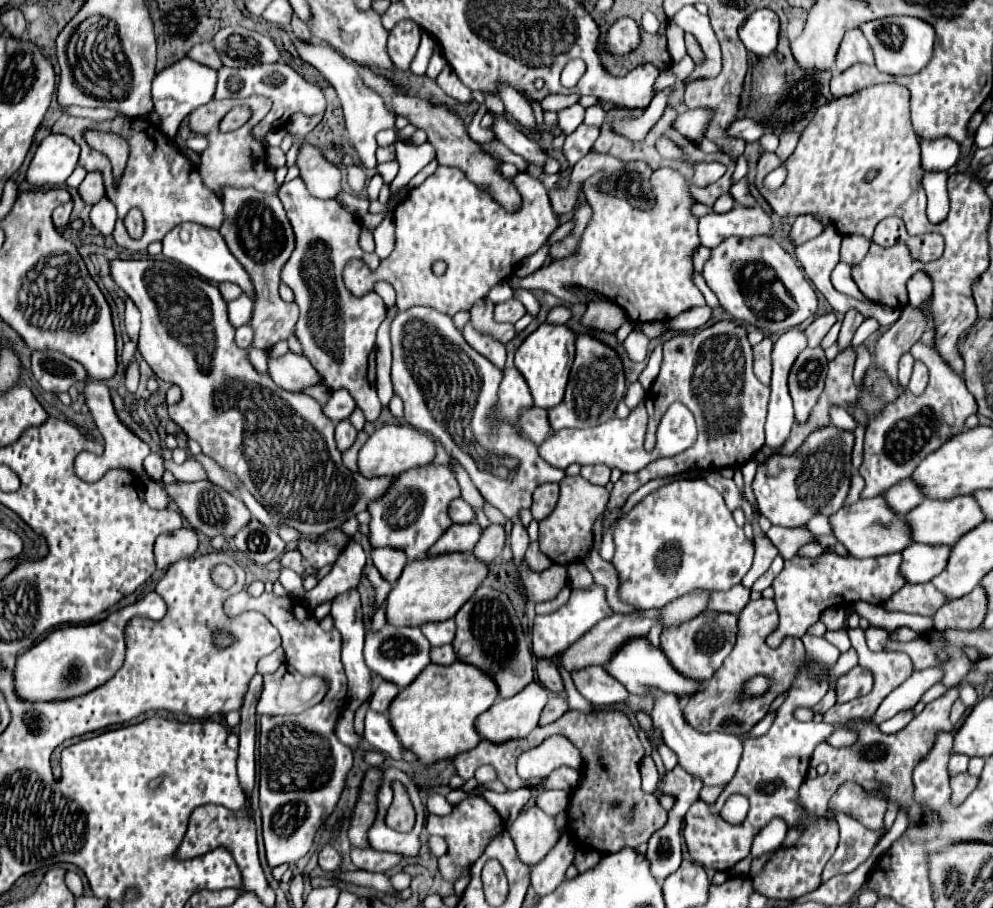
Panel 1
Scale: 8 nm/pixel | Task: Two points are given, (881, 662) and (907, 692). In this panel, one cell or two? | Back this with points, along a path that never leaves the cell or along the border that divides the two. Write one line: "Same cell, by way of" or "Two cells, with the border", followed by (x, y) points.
Two cells, with the border (867, 720), (869, 716), (876, 712), (882, 701), (895, 688), (902, 685), (913, 672)

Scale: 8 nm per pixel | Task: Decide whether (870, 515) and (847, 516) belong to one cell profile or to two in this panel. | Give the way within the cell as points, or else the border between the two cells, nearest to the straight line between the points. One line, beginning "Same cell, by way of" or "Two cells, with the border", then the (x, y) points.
Same cell, by way of (858, 516)

